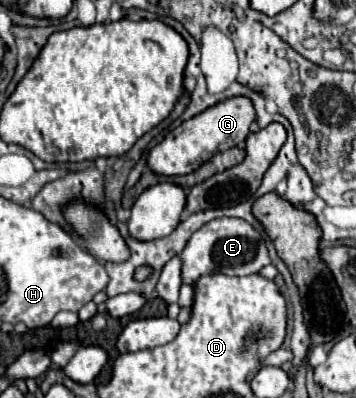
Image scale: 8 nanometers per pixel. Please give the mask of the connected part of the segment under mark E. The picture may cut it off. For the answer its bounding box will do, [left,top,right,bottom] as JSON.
[182,218,272,284]

